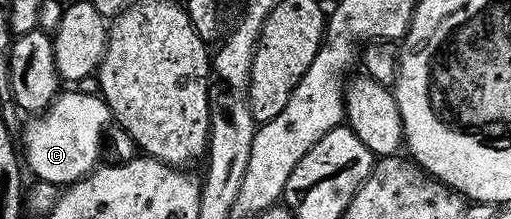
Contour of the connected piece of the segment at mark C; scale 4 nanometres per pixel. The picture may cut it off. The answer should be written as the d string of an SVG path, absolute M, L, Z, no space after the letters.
M61 92L43 113L35 114L29 120L32 122L23 126L22 157L27 168L32 168L33 178L67 187L97 168L110 114L104 98L92 93Z

